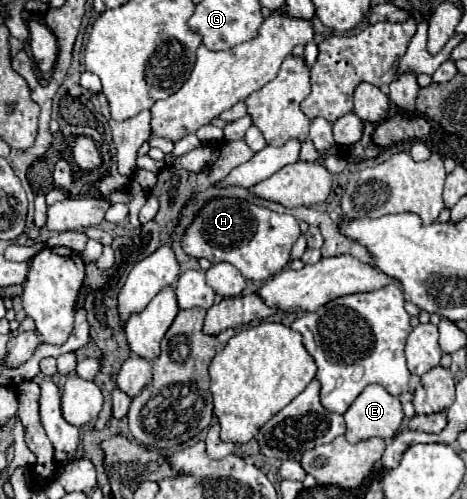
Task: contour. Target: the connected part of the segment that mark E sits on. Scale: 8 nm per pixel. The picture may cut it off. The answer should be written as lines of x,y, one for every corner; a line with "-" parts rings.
370,384
362,390
362,394
352,402
352,406
346,410
344,414
344,420
346,420
346,440
356,444
356,442
362,442
362,440
368,440
368,438
384,438
384,440
392,440
396,436
396,432
400,430
400,424
402,424
402,406
400,406
400,400
392,394
388,394
380,384

